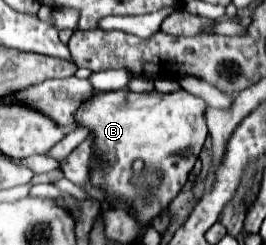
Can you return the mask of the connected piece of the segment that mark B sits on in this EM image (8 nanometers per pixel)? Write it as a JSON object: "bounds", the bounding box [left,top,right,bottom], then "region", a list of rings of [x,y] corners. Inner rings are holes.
{"bounds":[79,88,209,226],"region":[[[127,88],[95,94],[95,100],[89,100],[83,108],[79,108],[79,126],[87,126],[91,130],[93,152],[99,160],[103,160],[103,166],[97,164],[97,172],[91,182],[105,190],[109,198],[131,204],[137,210],[137,220],[143,226],[149,226],[149,222],[179,194],[199,158],[209,134],[205,110],[205,100],[183,88],[171,94],[155,90],[135,94]],[[137,158],[145,163],[145,171],[161,172],[159,184],[148,192],[133,182],[135,174],[131,170],[131,162]]]}

